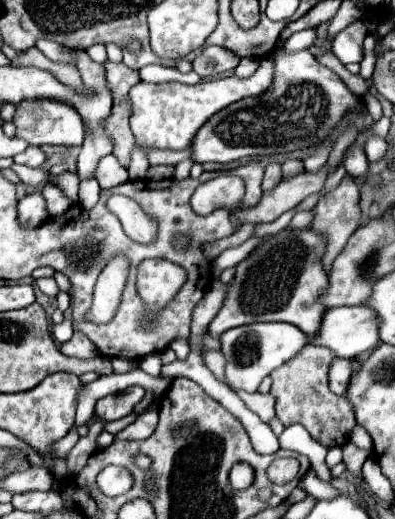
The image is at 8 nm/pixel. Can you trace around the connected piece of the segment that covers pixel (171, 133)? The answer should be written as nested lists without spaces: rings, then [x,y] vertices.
[[[271,56],[261,60],[261,66],[257,72],[249,78],[217,78],[217,80],[203,80],[195,86],[179,84],[179,82],[163,82],[163,84],[145,84],[139,82],[131,88],[131,130],[135,134],[135,140],[141,148],[153,146],[153,148],[169,148],[169,150],[185,150],[191,144],[191,138],[203,126],[207,118],[211,118],[215,112],[223,110],[225,106],[247,98],[247,96],[259,96],[263,94],[273,80],[273,62]]]

